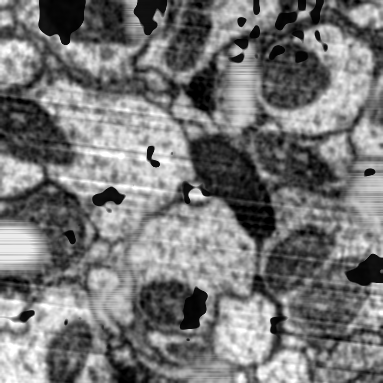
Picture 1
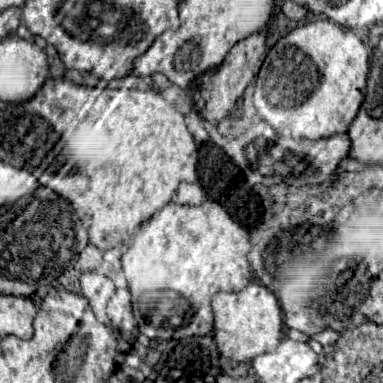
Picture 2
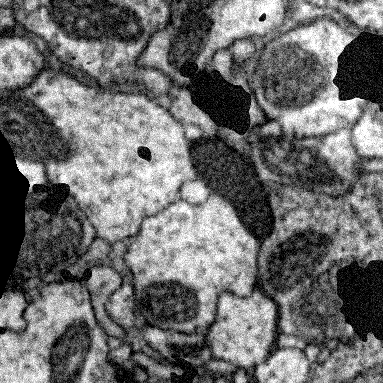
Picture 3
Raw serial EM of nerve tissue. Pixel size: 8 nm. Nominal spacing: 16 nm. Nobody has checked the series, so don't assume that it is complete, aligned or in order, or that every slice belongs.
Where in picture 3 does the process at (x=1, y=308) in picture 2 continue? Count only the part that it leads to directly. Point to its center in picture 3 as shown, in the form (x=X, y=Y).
(x=5, y=309)

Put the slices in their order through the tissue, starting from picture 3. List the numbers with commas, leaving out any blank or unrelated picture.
3, 1, 2

